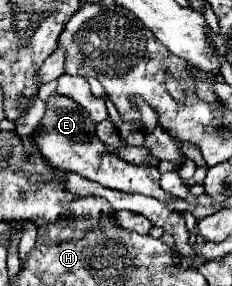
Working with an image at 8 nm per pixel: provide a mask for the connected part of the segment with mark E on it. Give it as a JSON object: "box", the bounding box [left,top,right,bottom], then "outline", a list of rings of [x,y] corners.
{"box":[33,92,179,202],"outline":[[[55,92],[49,96],[45,116],[39,122],[39,128],[33,134],[33,140],[37,142],[37,148],[41,148],[43,158],[51,166],[57,166],[59,170],[81,174],[83,178],[99,182],[101,186],[107,186],[113,190],[131,192],[131,194],[135,192],[135,194],[157,198],[161,202],[179,200],[161,188],[161,184],[159,184],[161,174],[159,174],[157,166],[129,164],[129,162],[121,160],[117,154],[107,152],[105,144],[95,136],[95,122],[89,118],[89,114],[85,114],[85,110],[81,110],[81,106],[77,106],[77,102],[73,102],[71,98],[65,98],[63,94]]]}

